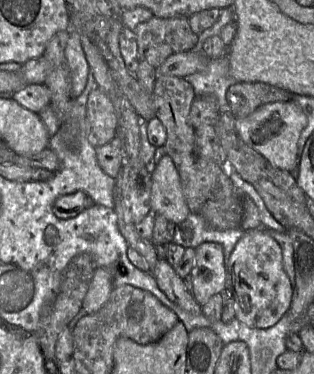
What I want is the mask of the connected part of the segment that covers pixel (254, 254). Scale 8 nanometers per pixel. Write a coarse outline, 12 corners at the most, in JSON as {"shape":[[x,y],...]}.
{"shape":[[246,231],[228,260],[235,318],[270,328],[293,288],[281,247]]}

